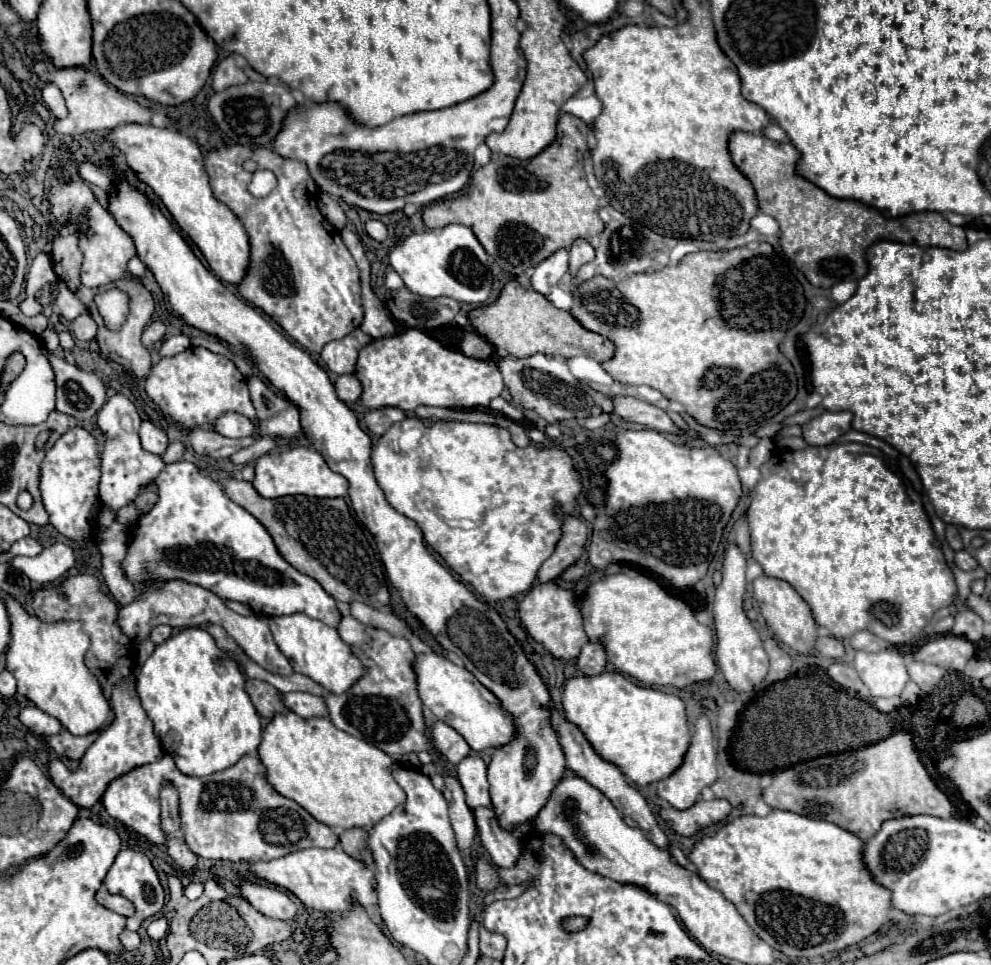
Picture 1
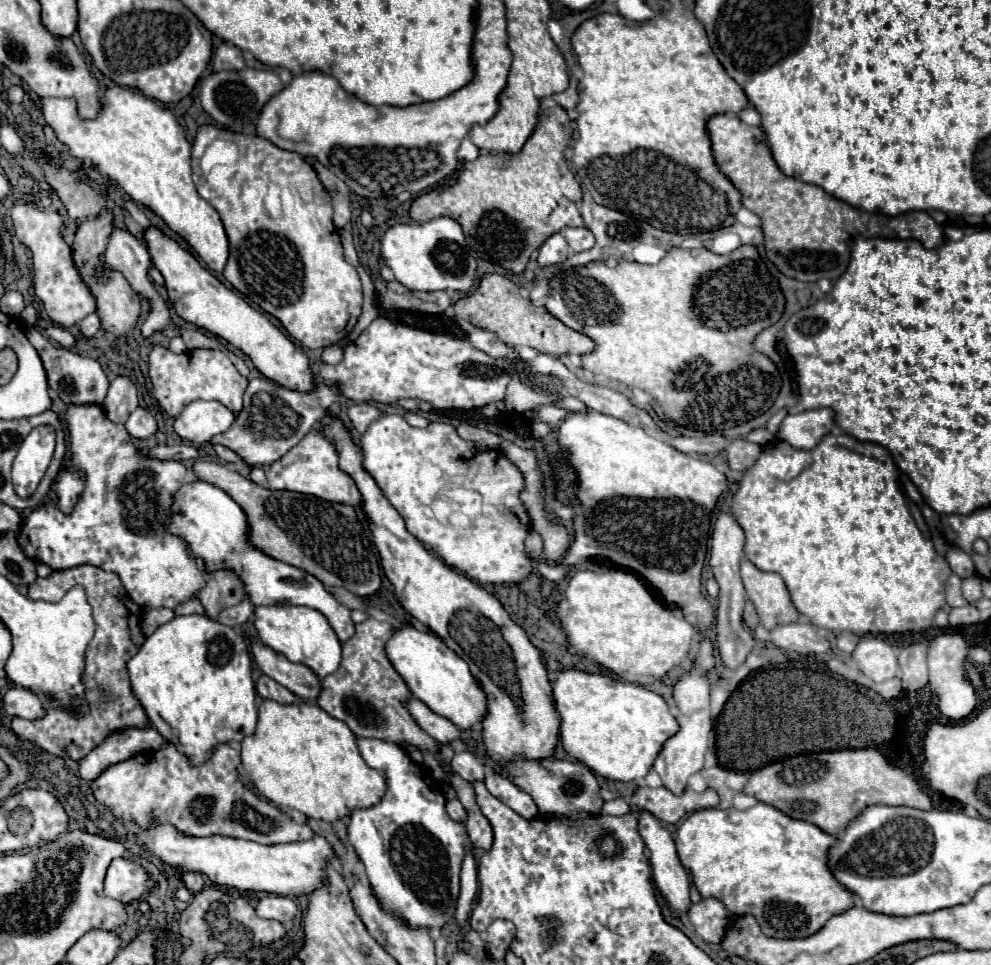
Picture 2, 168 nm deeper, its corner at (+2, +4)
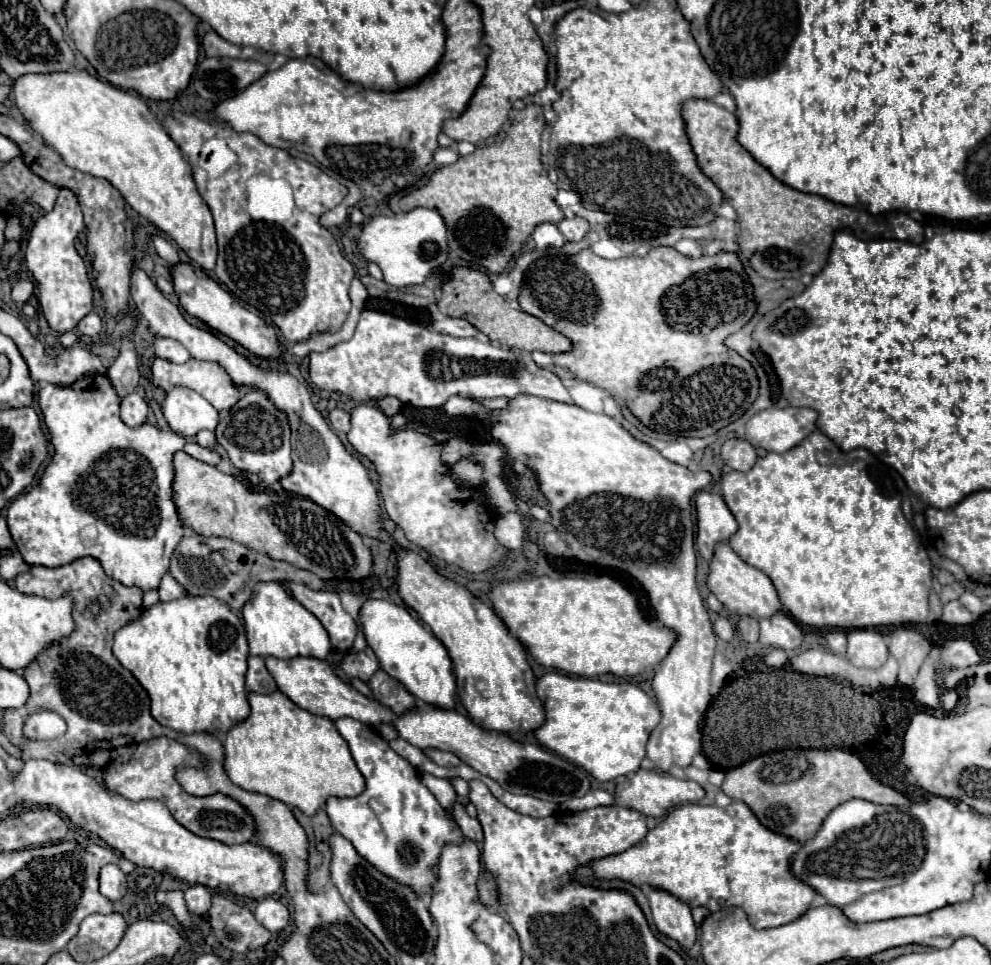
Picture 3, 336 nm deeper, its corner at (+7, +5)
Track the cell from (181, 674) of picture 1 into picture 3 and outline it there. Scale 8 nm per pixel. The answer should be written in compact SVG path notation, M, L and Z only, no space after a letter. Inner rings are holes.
M185 593L173 601L157 601L149 609L143 609L139 619L129 621L125 627L115 631L113 655L145 687L151 699L151 715L165 727L181 733L213 732L218 729L227 732L249 715L245 691L249 647L245 627L239 615L221 599Z

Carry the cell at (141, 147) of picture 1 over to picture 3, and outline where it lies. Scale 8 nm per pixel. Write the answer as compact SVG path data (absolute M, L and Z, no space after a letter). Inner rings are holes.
M83 69L53 71L47 75L21 75L13 83L13 95L17 109L27 119L31 129L39 133L41 139L61 155L67 167L107 179L113 187L121 191L125 201L139 215L143 215L149 223L153 223L167 237L171 237L191 257L193 263L197 263L205 271L211 271L215 267L217 241L211 211L197 191L189 163L183 159L179 147L167 135L165 127L151 113L141 95L123 91L107 81L89 75Z

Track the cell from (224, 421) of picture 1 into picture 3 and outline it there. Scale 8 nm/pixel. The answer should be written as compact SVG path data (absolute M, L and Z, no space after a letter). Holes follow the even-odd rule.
M171 387L171 391L165 391L161 411L169 427L187 439L195 437L201 429L215 431L219 421L217 409L189 387Z

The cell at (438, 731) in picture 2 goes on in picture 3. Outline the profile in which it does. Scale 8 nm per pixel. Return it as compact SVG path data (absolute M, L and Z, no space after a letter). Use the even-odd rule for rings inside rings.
M377 669L375 675L367 681L373 697L395 713L409 711L415 707L415 697L393 677L389 677L383 669Z

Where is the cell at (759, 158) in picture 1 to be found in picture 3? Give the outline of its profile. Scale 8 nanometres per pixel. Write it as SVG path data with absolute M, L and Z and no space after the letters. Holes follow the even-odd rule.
M687 99L681 107L685 131L697 165L723 191L723 199L737 211L739 237L737 243L749 265L765 279L799 279L801 275L819 273L827 261L819 257L819 247L825 249L827 233L849 231L861 239L905 239L923 243L923 227L905 213L891 213L889 225L879 223L865 211L831 203L819 195L801 193L777 181L763 165L759 165L737 143L737 117L727 109L707 99Z

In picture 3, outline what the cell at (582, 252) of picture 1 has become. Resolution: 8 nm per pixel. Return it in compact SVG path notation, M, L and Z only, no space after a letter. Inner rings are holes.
M575 215L575 217L569 217L569 219L563 219L557 223L557 227L561 229L561 233L565 235L567 241L581 241L589 229L589 223L587 219Z

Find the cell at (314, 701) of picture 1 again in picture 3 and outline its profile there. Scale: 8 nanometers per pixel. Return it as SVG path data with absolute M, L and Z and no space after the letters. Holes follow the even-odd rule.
M249 657L247 665L249 665L247 679L245 679L247 691L253 691L253 693L273 693L273 691L277 691L277 685L275 685L273 677L269 675L263 657Z

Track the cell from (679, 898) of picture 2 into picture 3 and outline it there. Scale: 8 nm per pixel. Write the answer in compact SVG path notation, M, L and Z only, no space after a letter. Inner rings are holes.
M665 891L649 893L653 923L657 931L673 941L677 941L683 949L691 949L697 941L697 927L691 917L691 909Z

